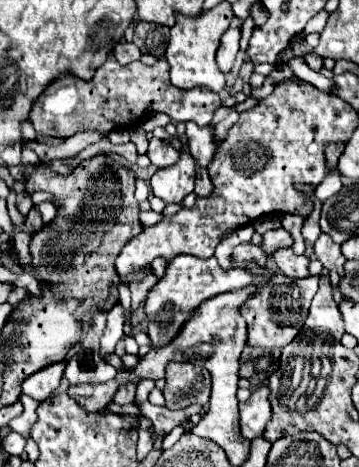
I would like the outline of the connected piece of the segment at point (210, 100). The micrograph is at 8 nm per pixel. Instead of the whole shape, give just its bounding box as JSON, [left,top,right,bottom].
[29,52,221,138]

